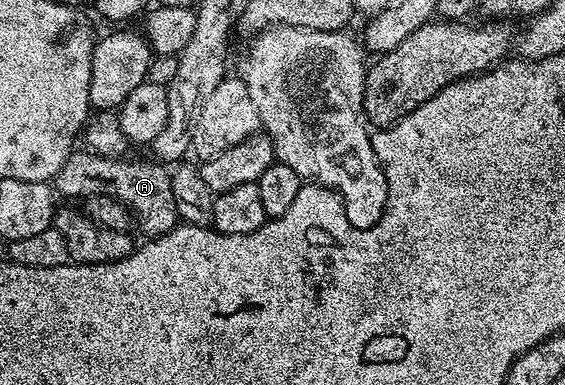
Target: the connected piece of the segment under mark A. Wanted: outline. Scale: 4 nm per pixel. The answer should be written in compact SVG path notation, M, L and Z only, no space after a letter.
M89 149L71 151L68 161L56 173L52 186L63 200L85 200L91 195L107 195L119 199L131 213L136 227L143 231L143 236L153 237L168 233L179 226L177 199L173 196L171 172L163 164L146 159L130 159L113 155L97 155Z

